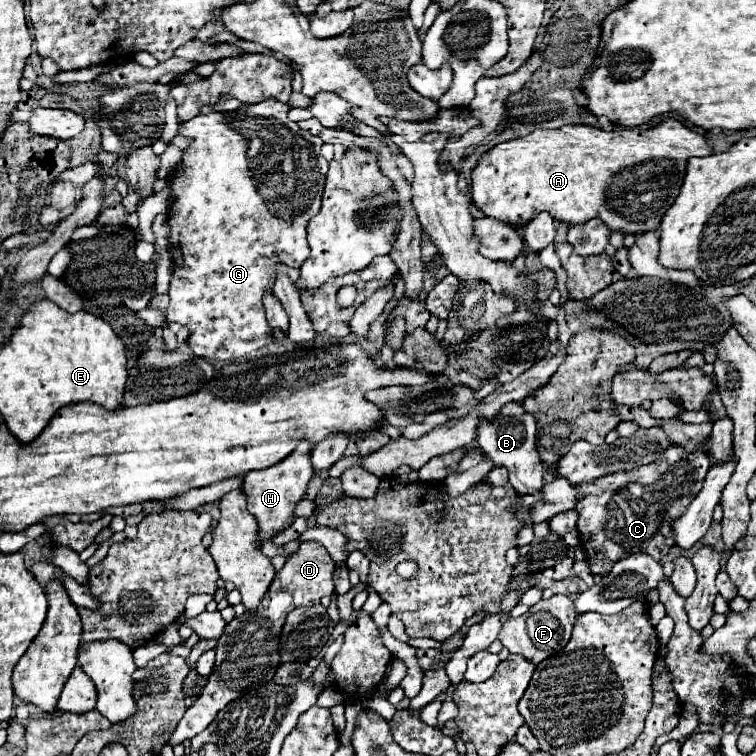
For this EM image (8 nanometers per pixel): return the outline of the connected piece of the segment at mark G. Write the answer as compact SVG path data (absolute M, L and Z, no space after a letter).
M222 100L216 106L202 108L202 112L196 118L182 122L180 134L190 136L194 142L188 150L184 150L182 164L176 168L174 178L170 180L174 200L172 200L172 208L168 212L168 222L170 222L170 252L174 258L174 272L172 272L172 282L170 282L170 290L168 290L168 296L170 296L168 320L178 322L180 326L186 326L190 330L188 346L192 348L192 352L196 356L206 358L206 360L238 360L238 358L244 358L250 352L266 346L272 340L272 328L266 322L262 298L266 292L272 294L272 288L276 282L276 264L300 268L300 264L308 256L306 224L320 210L324 180L328 174L328 162L320 154L322 138L302 130L296 122L292 122L288 118L288 106L284 102L278 102L278 100L266 100L260 104L252 104L252 106L236 102L236 100Z

